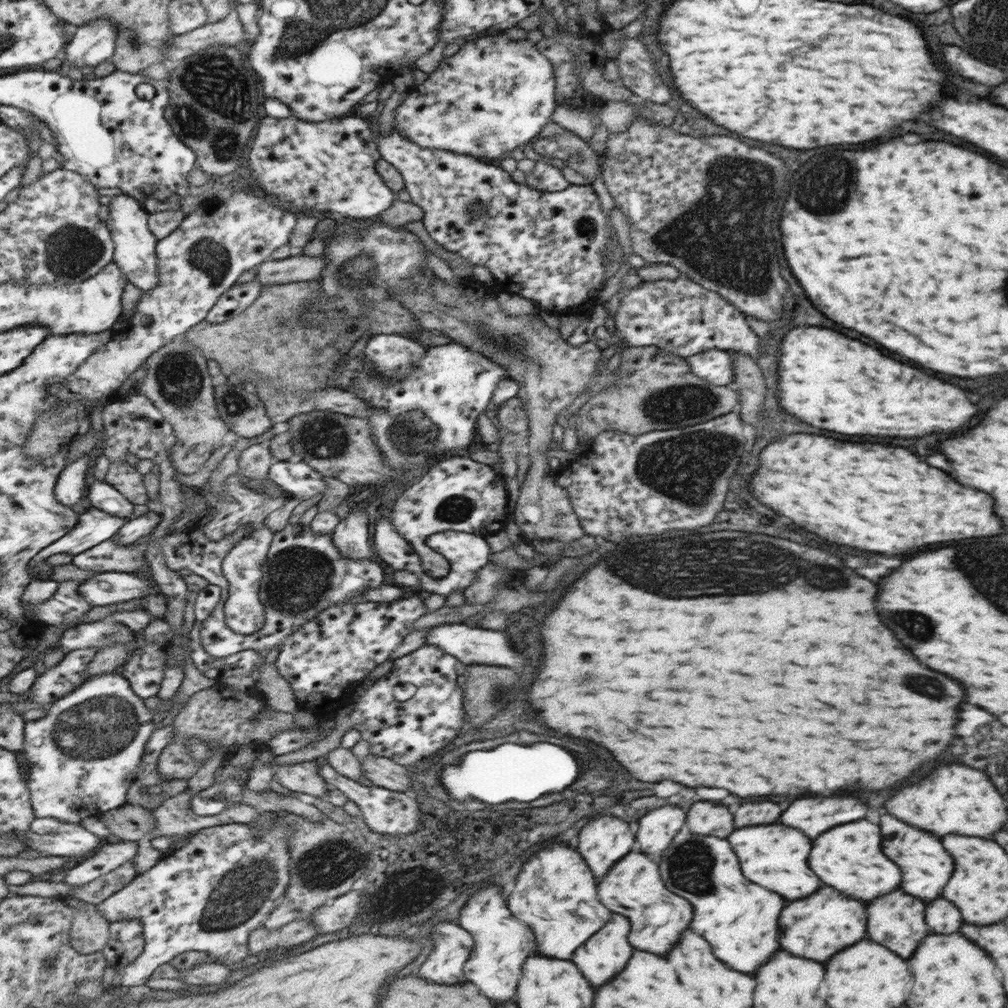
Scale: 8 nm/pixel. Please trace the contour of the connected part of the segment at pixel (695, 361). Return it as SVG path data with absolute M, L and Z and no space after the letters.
M712 348L684 359L692 367L690 371L712 384L731 386L734 382L734 357L726 350Z

